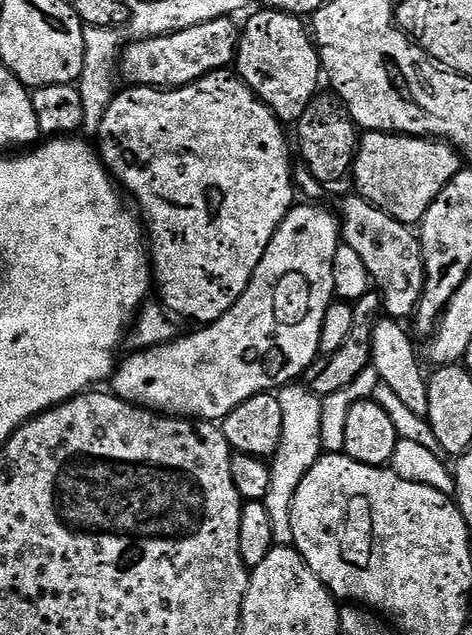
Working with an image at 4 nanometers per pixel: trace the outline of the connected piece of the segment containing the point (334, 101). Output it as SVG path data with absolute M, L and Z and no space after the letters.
M320 91L309 103L309 107L305 107L305 115L301 115L301 119L297 123L299 129L299 145L297 141L297 153L301 156L302 164L307 166L308 171L313 175L313 179L317 179L324 187L331 187L338 181L348 180L349 174L352 172L355 163L355 153L359 150L359 139L361 130L355 121L349 115L349 111L345 107L345 103L333 91Z

